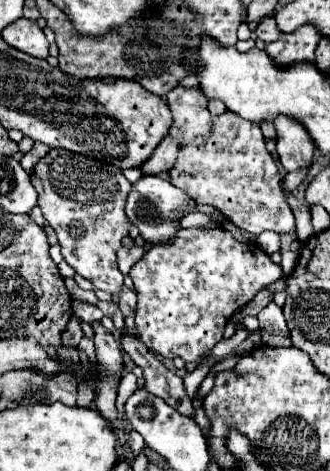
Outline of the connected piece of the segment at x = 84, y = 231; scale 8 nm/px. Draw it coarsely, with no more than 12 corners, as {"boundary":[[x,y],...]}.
{"boundary":[[53,148],[31,182],[79,276],[121,294],[131,182]]}

